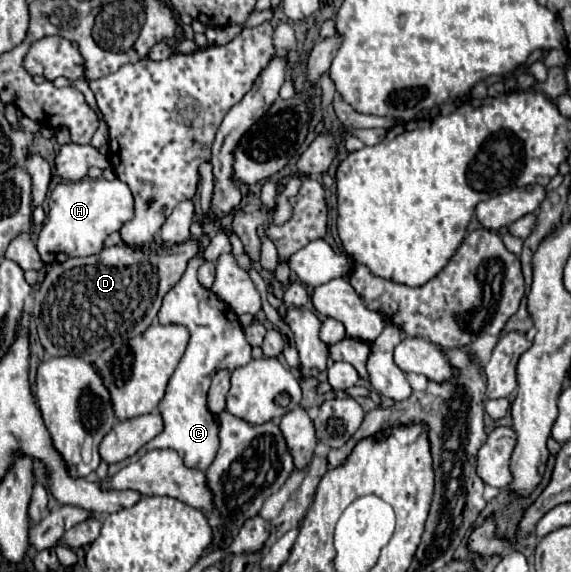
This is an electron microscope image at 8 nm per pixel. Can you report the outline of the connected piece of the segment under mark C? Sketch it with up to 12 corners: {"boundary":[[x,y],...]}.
{"boundary":[[195,256],[167,292],[159,322],[189,346],[143,450],[171,448],[207,470],[219,420],[209,372],[252,359],[235,312],[197,282]]}

